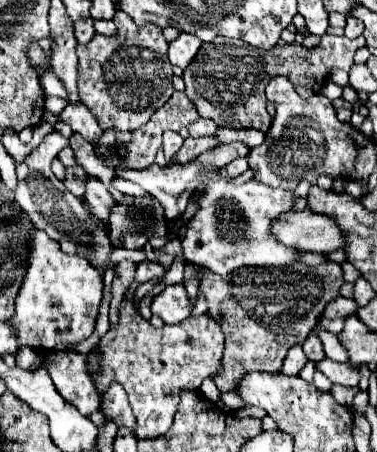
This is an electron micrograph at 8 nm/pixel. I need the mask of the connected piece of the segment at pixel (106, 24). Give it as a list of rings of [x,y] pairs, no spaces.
[[[94,20],[94,30],[96,34],[102,34],[102,36],[116,34],[116,26],[112,20]]]

